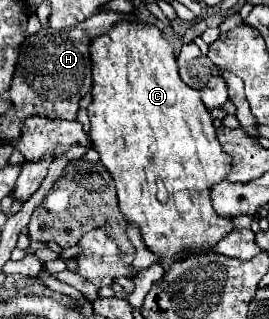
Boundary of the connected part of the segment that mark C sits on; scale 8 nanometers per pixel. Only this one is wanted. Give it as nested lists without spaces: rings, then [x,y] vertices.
[[[115,24],[115,28],[111,28],[109,34],[103,34],[99,38],[95,38],[95,42],[91,42],[91,62],[93,62],[93,102],[87,110],[89,120],[91,120],[91,132],[89,138],[93,142],[93,148],[99,152],[101,156],[101,164],[111,172],[111,176],[115,178],[115,186],[117,186],[117,196],[119,196],[119,210],[121,214],[129,220],[135,222],[139,226],[141,232],[141,240],[145,242],[145,246],[159,258],[171,258],[171,260],[187,260],[191,256],[201,256],[201,254],[209,254],[211,248],[223,240],[229,232],[235,230],[235,226],[231,224],[231,216],[219,216],[213,206],[211,206],[211,188],[223,180],[227,180],[229,172],[231,172],[231,156],[223,152],[221,142],[217,140],[217,130],[213,126],[213,118],[209,114],[209,110],[205,108],[205,104],[201,102],[199,92],[195,92],[193,88],[189,88],[177,72],[177,62],[175,62],[175,54],[173,48],[169,46],[169,42],[161,36],[161,30],[153,24]]]

